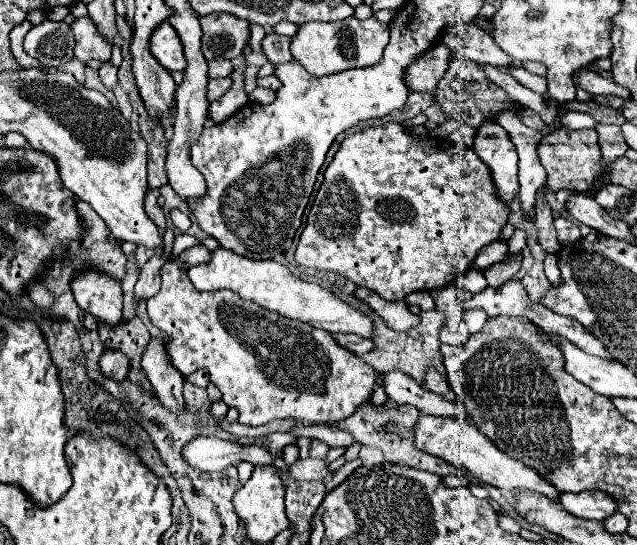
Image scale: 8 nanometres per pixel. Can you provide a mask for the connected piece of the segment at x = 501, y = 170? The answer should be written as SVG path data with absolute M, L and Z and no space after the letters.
M484 122L476 132L472 150L492 172L492 182L500 200L512 202L520 190L518 154L508 132L496 122Z

